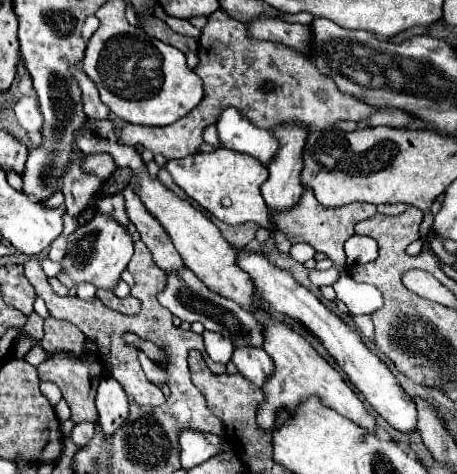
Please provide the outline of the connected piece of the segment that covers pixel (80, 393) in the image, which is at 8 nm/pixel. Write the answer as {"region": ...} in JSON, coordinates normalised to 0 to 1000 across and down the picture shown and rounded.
{"region":[[[188,751],[184,759],[153,759],[153,755],[114,755],[114,759],[101,759],[83,772],[83,797],[88,802],[109,802],[118,810],[131,814],[136,823],[136,840],[144,844],[144,852],[153,857],[158,871],[158,888],[164,895],[177,890],[210,890],[210,823],[214,823],[214,810],[219,810],[219,789],[214,785],[228,785],[228,772],[219,768],[219,759],[210,751]]]}

